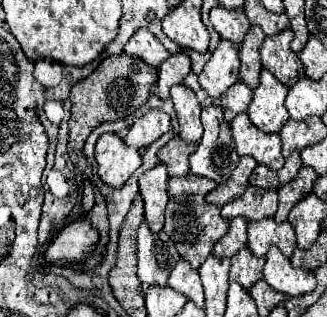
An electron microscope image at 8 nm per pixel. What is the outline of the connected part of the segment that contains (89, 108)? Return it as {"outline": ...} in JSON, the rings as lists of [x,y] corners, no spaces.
{"outline":[[[126,53],[120,55],[110,55],[106,57],[92,75],[88,75],[86,79],[78,81],[72,89],[70,89],[70,101],[72,101],[72,117],[68,121],[68,129],[70,129],[70,139],[68,139],[68,155],[72,159],[72,163],[78,167],[80,161],[84,161],[84,143],[88,139],[88,135],[94,131],[94,127],[98,127],[104,121],[116,121],[116,119],[124,119],[130,113],[134,113],[138,107],[142,107],[146,103],[146,99],[150,97],[150,93],[154,91],[154,83],[158,79],[158,71],[152,65],[142,63],[140,57],[130,57]]]}

